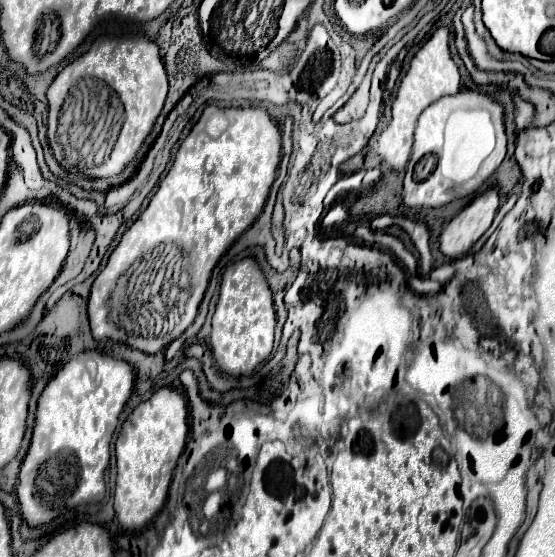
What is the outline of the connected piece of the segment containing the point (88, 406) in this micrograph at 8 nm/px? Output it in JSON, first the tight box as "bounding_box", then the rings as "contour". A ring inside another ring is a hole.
{"bounding_box":[16,351,134,527],"contour":[[[84,351],[50,379],[38,399],[32,443],[16,485],[20,513],[30,527],[50,523],[64,509],[102,501],[110,439],[132,387],[134,369],[126,361],[114,359],[108,351]],[[64,481],[74,481],[74,485]]]}

